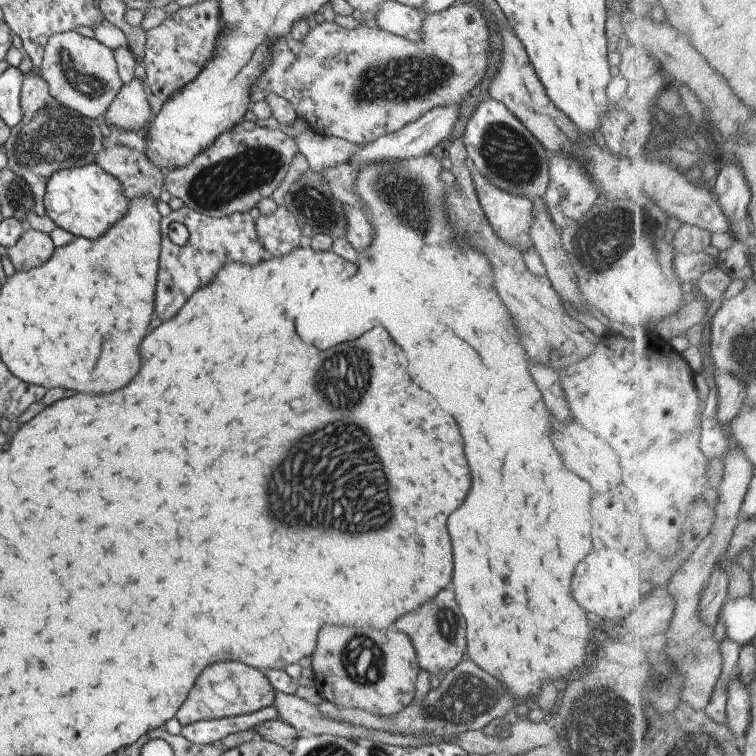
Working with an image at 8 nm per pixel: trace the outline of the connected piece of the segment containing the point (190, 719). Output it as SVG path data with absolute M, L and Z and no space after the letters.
M236 660L220 662L220 664L212 664L210 668L202 672L202 676L198 676L198 680L190 689L175 717L183 727L196 721L252 714L274 706L275 693L263 671L236 662Z

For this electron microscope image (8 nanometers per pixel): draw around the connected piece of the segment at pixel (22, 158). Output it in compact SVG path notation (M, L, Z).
M32 66L29 73L22 74L21 104L24 116L10 130L10 136L4 144L7 169L26 180L34 194L33 212L45 216L44 186L50 174L64 168L80 168L96 163L96 156L103 148L103 135L96 120L80 116L50 96L48 84L40 76L38 66Z

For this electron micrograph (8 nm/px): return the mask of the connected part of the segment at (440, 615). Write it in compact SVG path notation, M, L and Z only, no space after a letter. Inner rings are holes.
M450 586L444 588L434 600L426 602L424 606L420 606L414 612L404 614L396 622L396 630L407 634L413 642L419 665L431 675L448 674L461 663L460 660L466 654L465 628L466 621L458 608L458 602L454 598L454 592Z

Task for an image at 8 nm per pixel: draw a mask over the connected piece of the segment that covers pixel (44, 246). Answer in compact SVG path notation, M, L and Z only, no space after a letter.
M28 225L23 229L20 240L13 246L4 248L2 256L10 258L16 271L26 272L50 260L55 247L49 234L34 230Z

